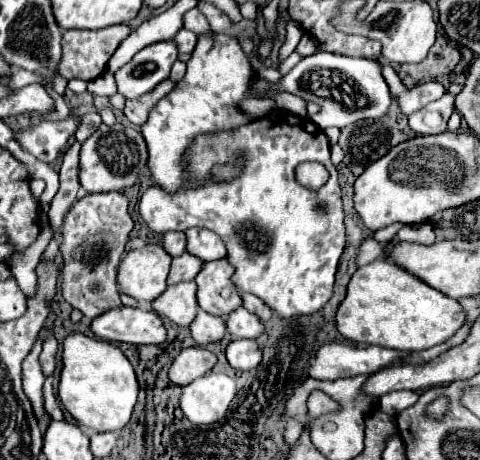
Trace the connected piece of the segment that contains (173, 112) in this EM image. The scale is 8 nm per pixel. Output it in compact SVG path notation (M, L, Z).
M215 35L211 39L201 37L197 41L197 47L187 61L185 77L159 101L159 105L151 109L147 123L141 127L149 147L149 169L161 189L167 193L177 193L179 189L199 185L199 181L187 173L187 161L183 159L189 145L193 145L199 135L233 131L251 123L253 119L237 105L243 99L255 97L253 81L255 71L249 65L239 41L233 41L227 35Z

